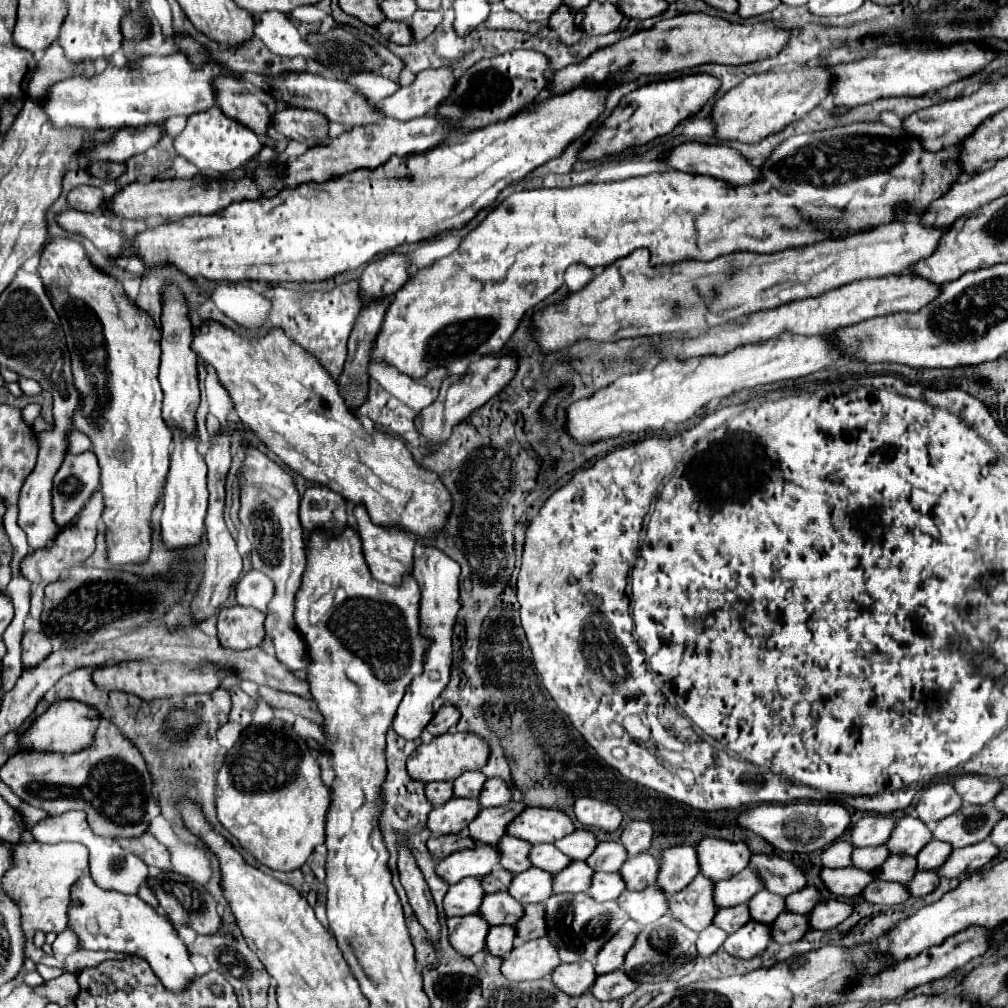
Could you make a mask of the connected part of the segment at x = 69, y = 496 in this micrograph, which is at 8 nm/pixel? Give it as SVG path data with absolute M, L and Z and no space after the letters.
M91 450L67 454L53 480L53 518L57 526L67 526L89 496L99 488L99 464Z

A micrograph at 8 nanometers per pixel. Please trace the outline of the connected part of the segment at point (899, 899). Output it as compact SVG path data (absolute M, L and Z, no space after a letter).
M873 880L865 890L863 898L873 904L881 906L893 906L893 904L905 904L911 898L911 892L897 882L883 882L883 880Z

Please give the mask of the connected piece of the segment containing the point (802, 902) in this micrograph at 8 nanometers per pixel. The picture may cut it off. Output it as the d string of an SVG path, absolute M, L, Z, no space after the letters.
M805 886L803 890L791 894L785 898L787 900L787 910L797 912L797 914L809 914L821 900L821 892L817 886Z

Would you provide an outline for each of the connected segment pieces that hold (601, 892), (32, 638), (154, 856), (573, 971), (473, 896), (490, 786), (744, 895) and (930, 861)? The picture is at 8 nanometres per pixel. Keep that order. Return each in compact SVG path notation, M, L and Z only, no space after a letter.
M595 872L593 884L591 884L591 888L587 892L597 902L607 902L607 900L619 898L619 894L623 894L625 890L627 890L627 886L623 886L623 878L619 878L619 872L617 874Z
M25 630L21 638L21 648L23 648L23 666L35 666L51 652L51 642L41 630L39 632Z
M145 832L145 834L139 836L139 838L129 838L129 840L117 838L117 842L119 842L127 852L139 856L145 864L155 866L155 868L159 868L159 870L173 870L169 850L167 850L157 838L153 838L149 832Z
M573 962L573 964L559 964L553 970L553 982L569 996L581 996L591 990L595 982L595 966L591 962Z
M465 878L449 888L443 900L443 908L447 916L467 916L479 912L479 898L483 898L483 886L479 886L481 878Z
M489 778L479 794L479 802L483 808L489 808L489 806L501 806L501 804L507 804L511 802L513 796L511 796L511 788L509 784L503 780L503 778Z
M741 870L735 878L715 882L715 904L717 906L737 906L749 902L759 890L763 890L763 882L755 870Z
M931 840L931 842L917 854L919 870L937 870L937 868L941 868L943 862L949 858L951 852L953 852L953 848L947 846L947 842Z

